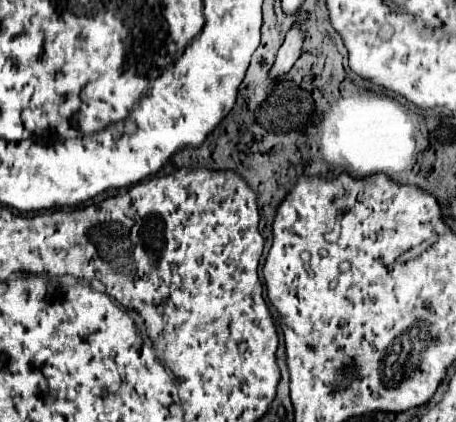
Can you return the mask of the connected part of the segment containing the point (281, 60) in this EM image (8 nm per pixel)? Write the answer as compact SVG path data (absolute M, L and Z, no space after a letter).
M293 24L291 30L287 32L285 42L283 42L283 46L279 48L277 58L275 58L275 64L273 64L273 68L271 68L271 78L273 78L273 80L281 78L285 72L291 70L291 66L295 64L295 60L301 56L303 38L305 38L305 32L303 32L301 24Z

